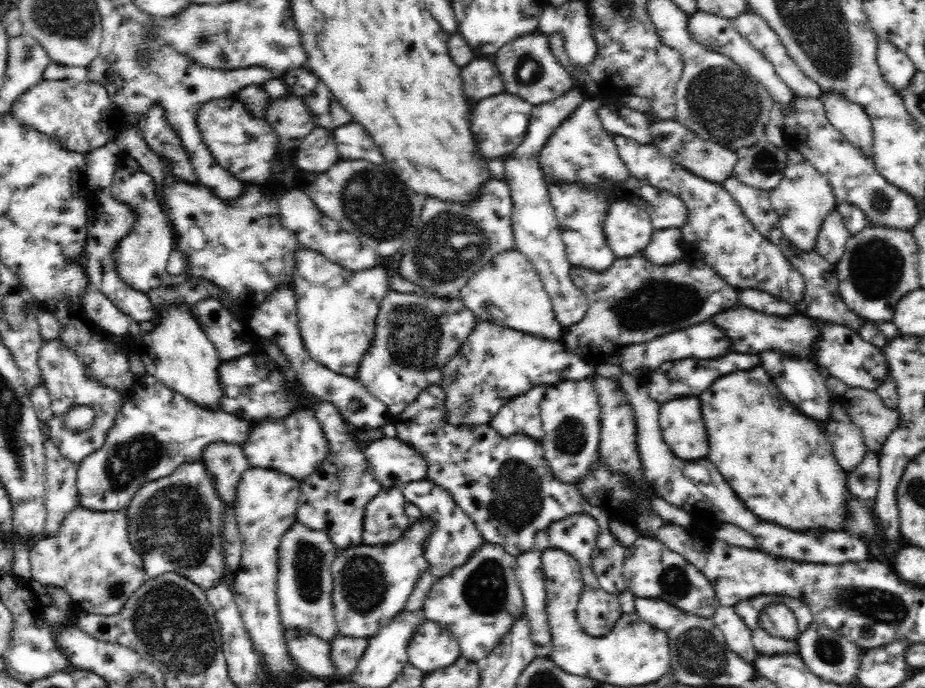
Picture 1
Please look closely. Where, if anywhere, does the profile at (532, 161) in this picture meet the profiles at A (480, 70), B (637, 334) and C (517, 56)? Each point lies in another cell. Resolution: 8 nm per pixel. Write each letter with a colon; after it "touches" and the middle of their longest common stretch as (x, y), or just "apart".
A: apart
B: touches (584, 293)
C: touches (552, 99)

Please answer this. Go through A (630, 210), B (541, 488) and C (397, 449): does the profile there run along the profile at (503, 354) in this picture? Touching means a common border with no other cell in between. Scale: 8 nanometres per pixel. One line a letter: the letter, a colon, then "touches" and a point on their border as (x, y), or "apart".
A: apart
B: touches (449, 422)
C: apart

